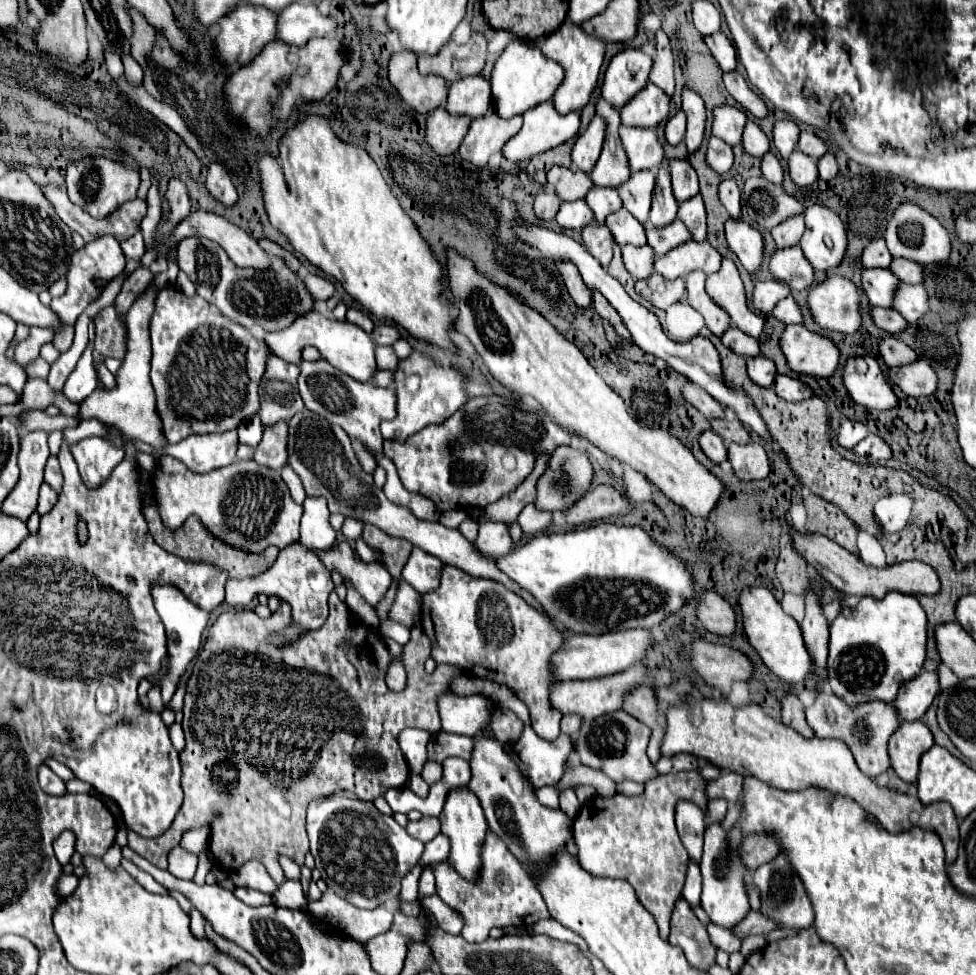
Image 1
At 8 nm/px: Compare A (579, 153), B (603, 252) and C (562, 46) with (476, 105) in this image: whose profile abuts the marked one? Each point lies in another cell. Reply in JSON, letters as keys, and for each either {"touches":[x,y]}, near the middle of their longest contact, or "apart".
{"A":"apart","B":"apart","C":"apart"}

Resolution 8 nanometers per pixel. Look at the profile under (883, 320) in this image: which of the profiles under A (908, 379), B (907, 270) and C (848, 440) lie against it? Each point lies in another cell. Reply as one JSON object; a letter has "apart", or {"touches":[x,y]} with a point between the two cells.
{"A":"apart","B":"apart","C":"apart"}

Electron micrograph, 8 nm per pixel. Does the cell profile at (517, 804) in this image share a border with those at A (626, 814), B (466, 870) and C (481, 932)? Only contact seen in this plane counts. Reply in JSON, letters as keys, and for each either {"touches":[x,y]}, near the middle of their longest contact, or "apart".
{"A":{"touches":[571,830]},"B":{"touches":[480,805]},"C":{"touches":[507,847]}}

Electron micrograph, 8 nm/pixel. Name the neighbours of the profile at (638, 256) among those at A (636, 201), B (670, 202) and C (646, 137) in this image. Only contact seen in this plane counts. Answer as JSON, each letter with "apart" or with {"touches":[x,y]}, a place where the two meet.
{"A":"apart","B":"apart","C":"apart"}

